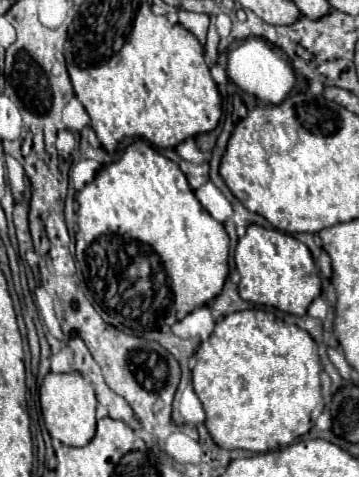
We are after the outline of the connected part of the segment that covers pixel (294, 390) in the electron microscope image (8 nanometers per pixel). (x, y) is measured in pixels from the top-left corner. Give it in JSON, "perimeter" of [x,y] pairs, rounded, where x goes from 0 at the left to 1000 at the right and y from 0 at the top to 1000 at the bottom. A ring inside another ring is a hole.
{"perimeter":[[[702,646],[624,662],[585,709],[557,721],[546,751],[552,759],[535,776],[540,822],[568,851],[585,914],[630,943],[669,939],[713,952],[791,939],[825,918],[858,910],[903,860],[891,805],[897,759],[886,751],[880,713],[825,679],[797,679],[763,654]]]}

